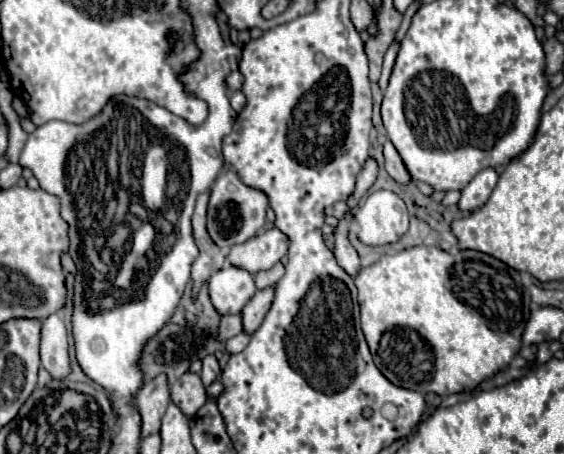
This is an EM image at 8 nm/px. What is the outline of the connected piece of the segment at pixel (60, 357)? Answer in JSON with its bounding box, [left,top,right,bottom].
[41,313,71,379]

